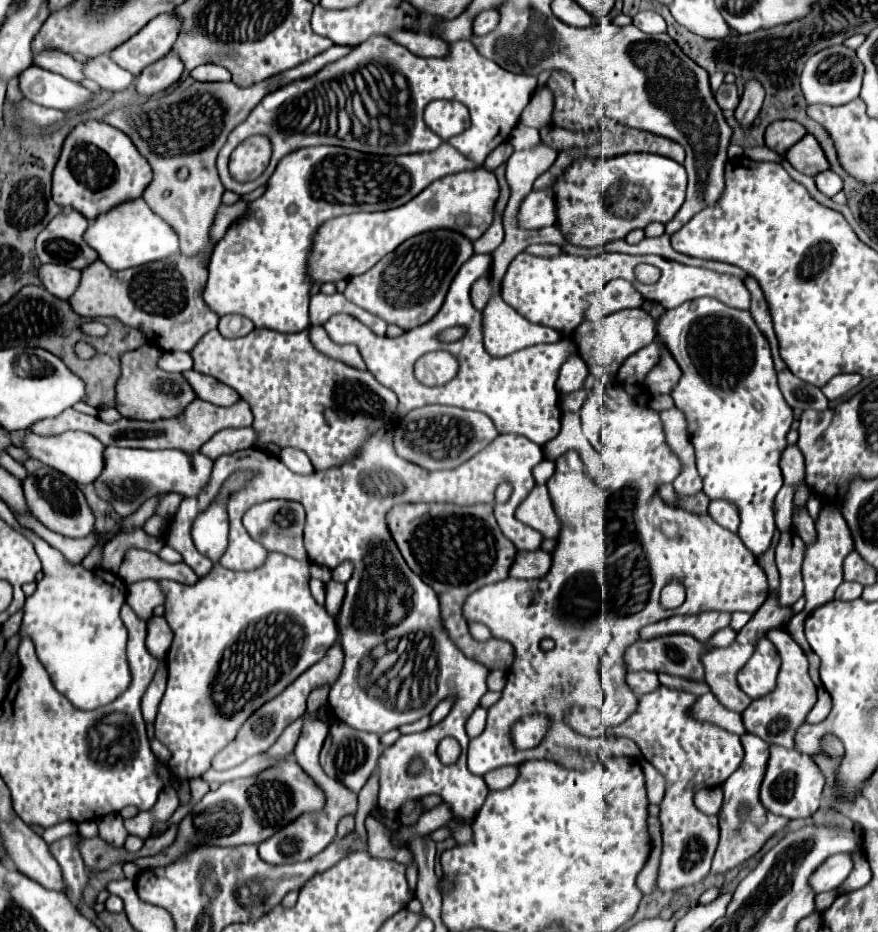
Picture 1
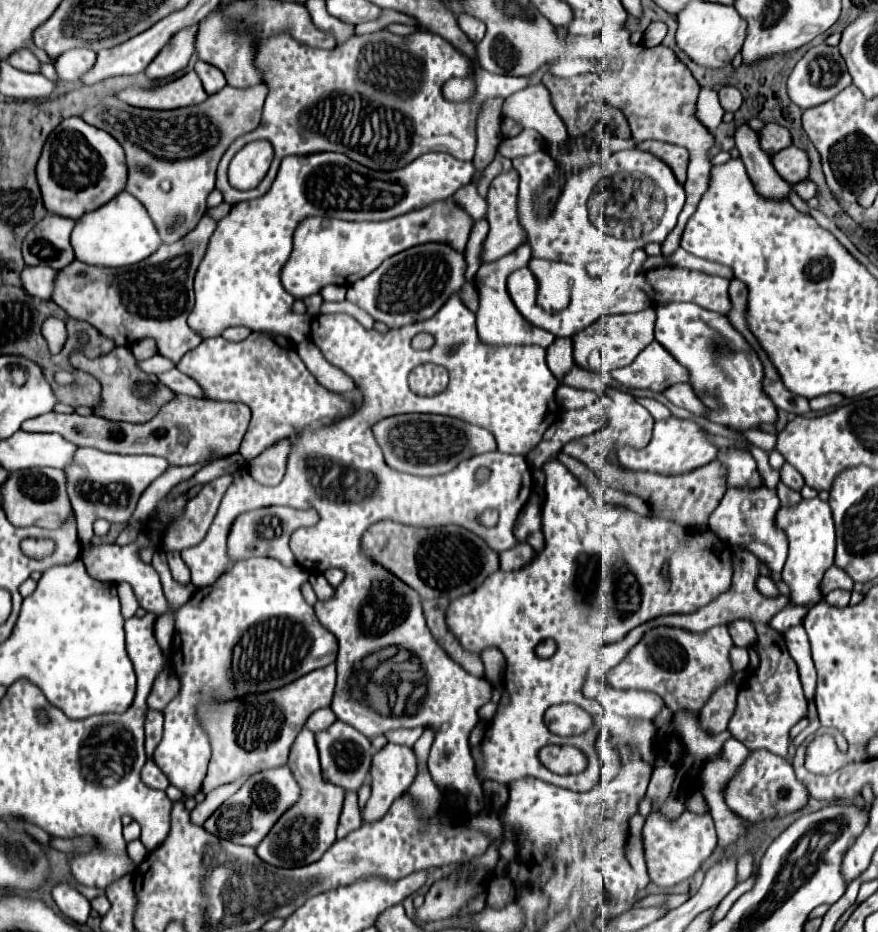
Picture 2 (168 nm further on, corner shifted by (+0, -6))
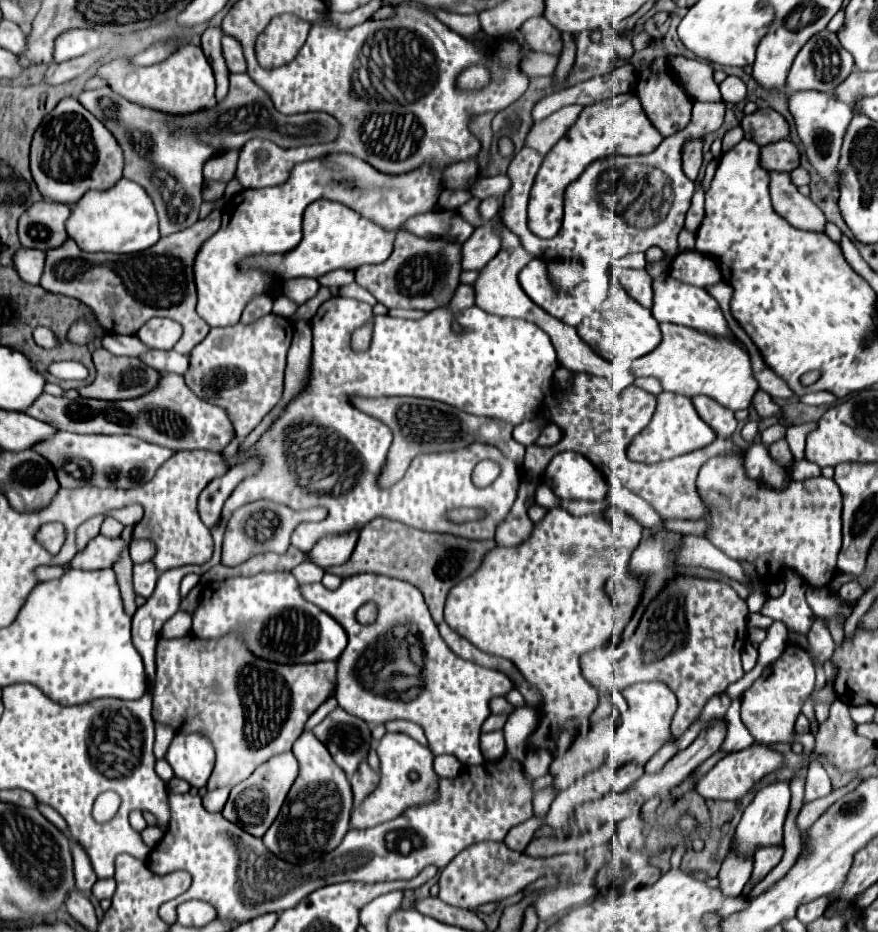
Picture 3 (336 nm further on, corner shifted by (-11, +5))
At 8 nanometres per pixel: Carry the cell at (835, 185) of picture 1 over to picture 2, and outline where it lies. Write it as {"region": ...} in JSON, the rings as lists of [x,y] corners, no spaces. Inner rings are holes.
{"region":[[[802,180],[802,182],[794,184],[792,188],[794,188],[794,192],[796,192],[802,200],[808,200],[808,198],[814,198],[814,196],[816,196],[816,184],[810,182],[810,180]]]}

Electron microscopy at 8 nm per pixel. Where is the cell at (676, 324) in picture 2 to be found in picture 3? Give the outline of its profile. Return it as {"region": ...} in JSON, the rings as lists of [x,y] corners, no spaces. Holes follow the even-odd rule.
{"region":[[[657,277],[653,279],[653,291],[655,291],[655,303],[653,303],[653,317],[659,323],[675,323],[675,325],[683,325],[683,327],[691,327],[697,329],[709,337],[719,337],[719,339],[729,339],[729,341],[737,341],[733,331],[729,329],[719,303],[715,303],[715,299],[699,287],[691,287],[687,283],[675,281],[671,277]]]}

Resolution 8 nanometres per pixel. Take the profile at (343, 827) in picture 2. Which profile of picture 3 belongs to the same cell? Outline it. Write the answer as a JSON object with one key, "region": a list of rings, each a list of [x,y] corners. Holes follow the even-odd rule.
{"region":[[[363,761],[357,769],[357,773],[351,777],[351,787],[353,787],[353,807],[359,807],[365,797],[377,787],[379,775]]]}

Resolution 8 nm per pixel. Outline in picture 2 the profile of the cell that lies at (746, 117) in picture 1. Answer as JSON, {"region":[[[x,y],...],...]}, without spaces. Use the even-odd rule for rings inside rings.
{"region":[[[740,126],[736,130],[736,148],[740,150],[746,172],[752,184],[756,186],[756,192],[762,198],[772,198],[772,200],[790,198],[790,184],[776,174],[770,156],[764,154],[764,150],[760,150],[760,144],[756,142],[756,132],[752,128]]]}

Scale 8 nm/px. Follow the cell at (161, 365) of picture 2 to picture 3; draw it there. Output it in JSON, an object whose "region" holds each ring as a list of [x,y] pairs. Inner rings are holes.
{"region":[[[115,333],[103,337],[103,347],[109,349],[113,355],[127,355],[127,357],[139,357],[149,351],[149,347],[143,345],[137,335],[115,335]]]}

